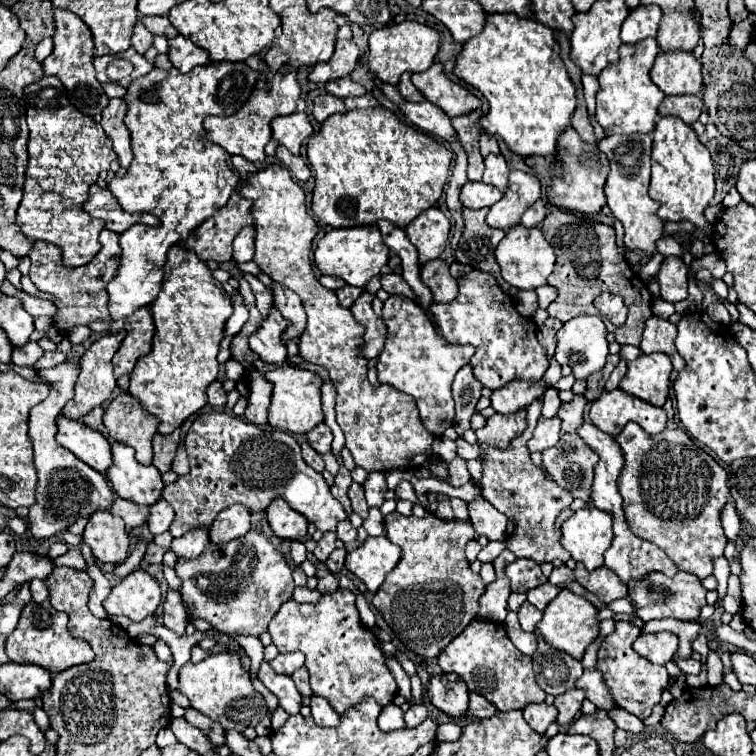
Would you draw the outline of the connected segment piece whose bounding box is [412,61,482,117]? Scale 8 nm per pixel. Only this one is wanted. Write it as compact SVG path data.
M434 61L430 69L422 73L414 73L412 83L422 91L422 95L428 101L450 113L450 117L456 117L460 113L470 113L474 109L480 109L482 105L482 101L476 95L472 95L466 87L446 77L444 65L440 61Z

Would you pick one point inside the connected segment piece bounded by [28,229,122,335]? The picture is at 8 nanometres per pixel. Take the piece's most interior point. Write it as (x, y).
(81, 297)

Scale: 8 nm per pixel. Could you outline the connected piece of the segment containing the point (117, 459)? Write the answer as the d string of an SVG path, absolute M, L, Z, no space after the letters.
M112 443L114 463L106 477L114 493L136 505L154 505L162 497L164 481L154 465L140 465L134 459L134 449Z

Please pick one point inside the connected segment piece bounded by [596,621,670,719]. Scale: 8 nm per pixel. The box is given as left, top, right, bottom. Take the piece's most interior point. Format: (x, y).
(636, 684)

